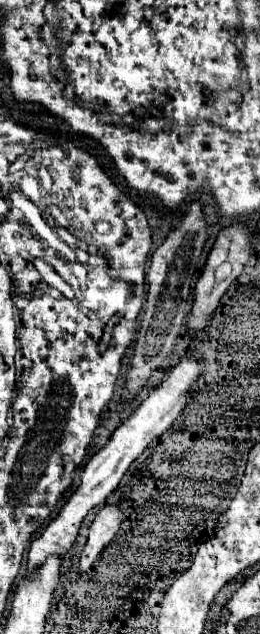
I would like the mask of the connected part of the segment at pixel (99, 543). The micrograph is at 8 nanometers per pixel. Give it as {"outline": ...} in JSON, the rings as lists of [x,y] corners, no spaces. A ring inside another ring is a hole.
{"outline":[[[105,505],[97,511],[93,523],[89,525],[89,537],[87,537],[87,545],[81,553],[81,561],[79,567],[81,571],[87,571],[95,557],[109,545],[109,541],[117,535],[117,531],[121,529],[123,523],[123,511],[117,505]]]}

